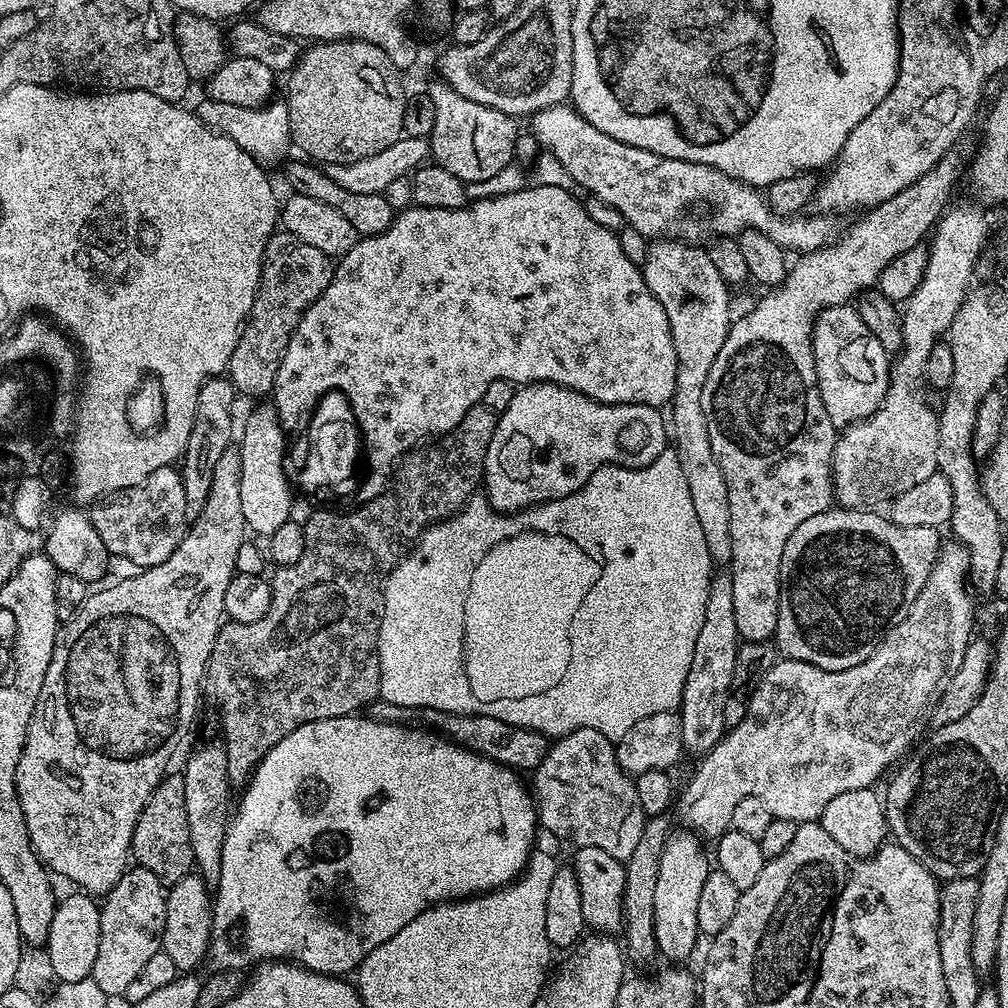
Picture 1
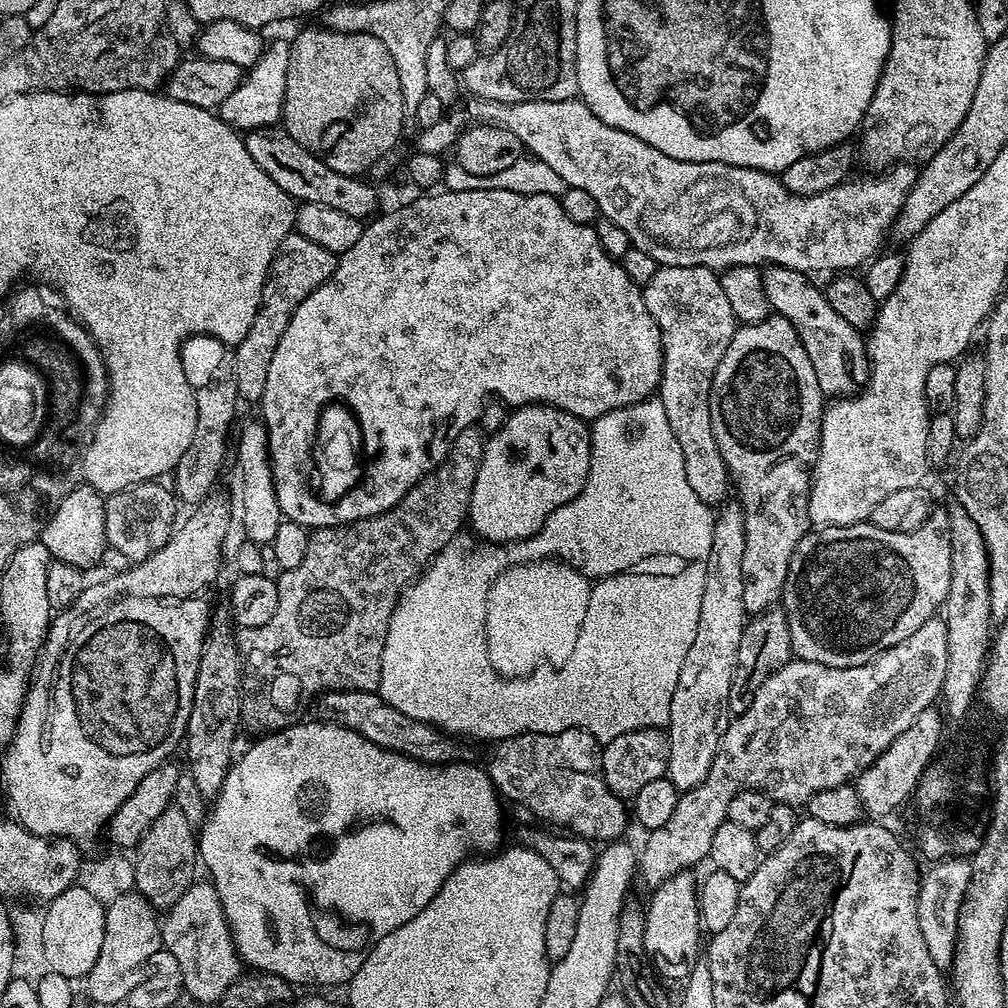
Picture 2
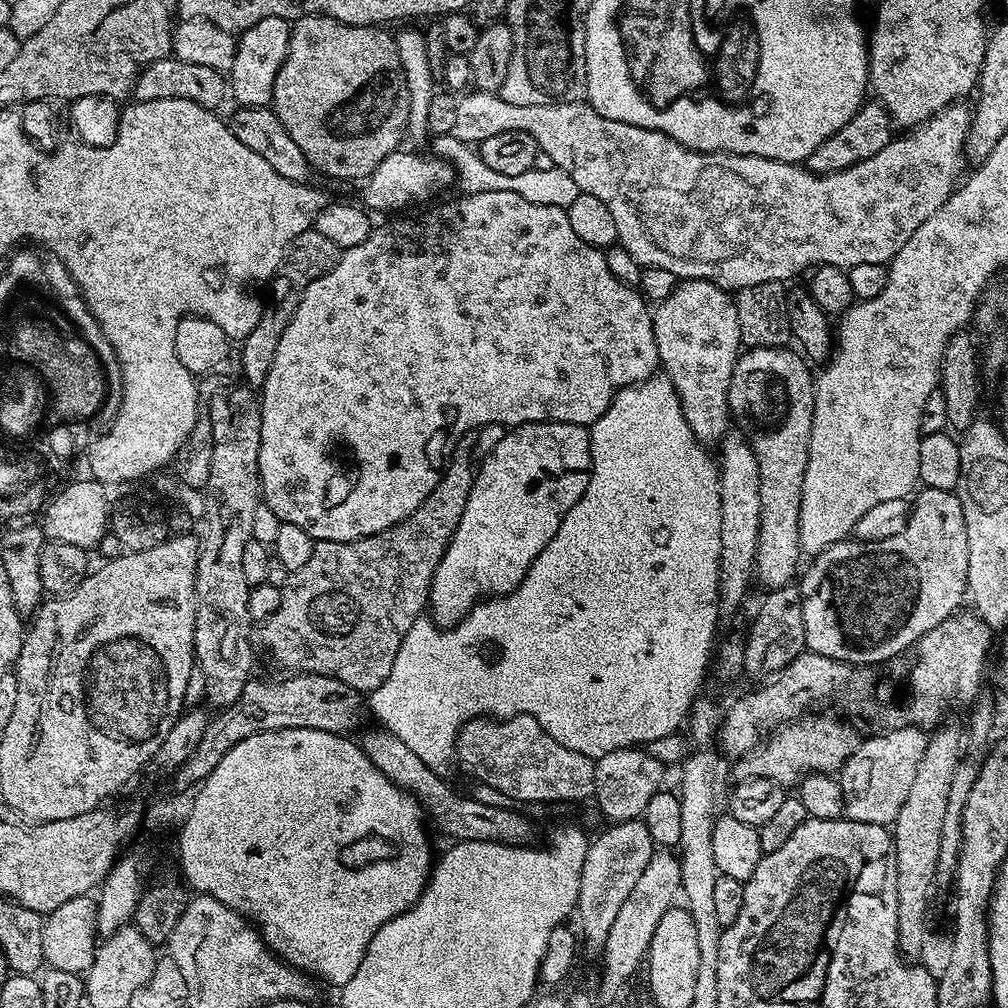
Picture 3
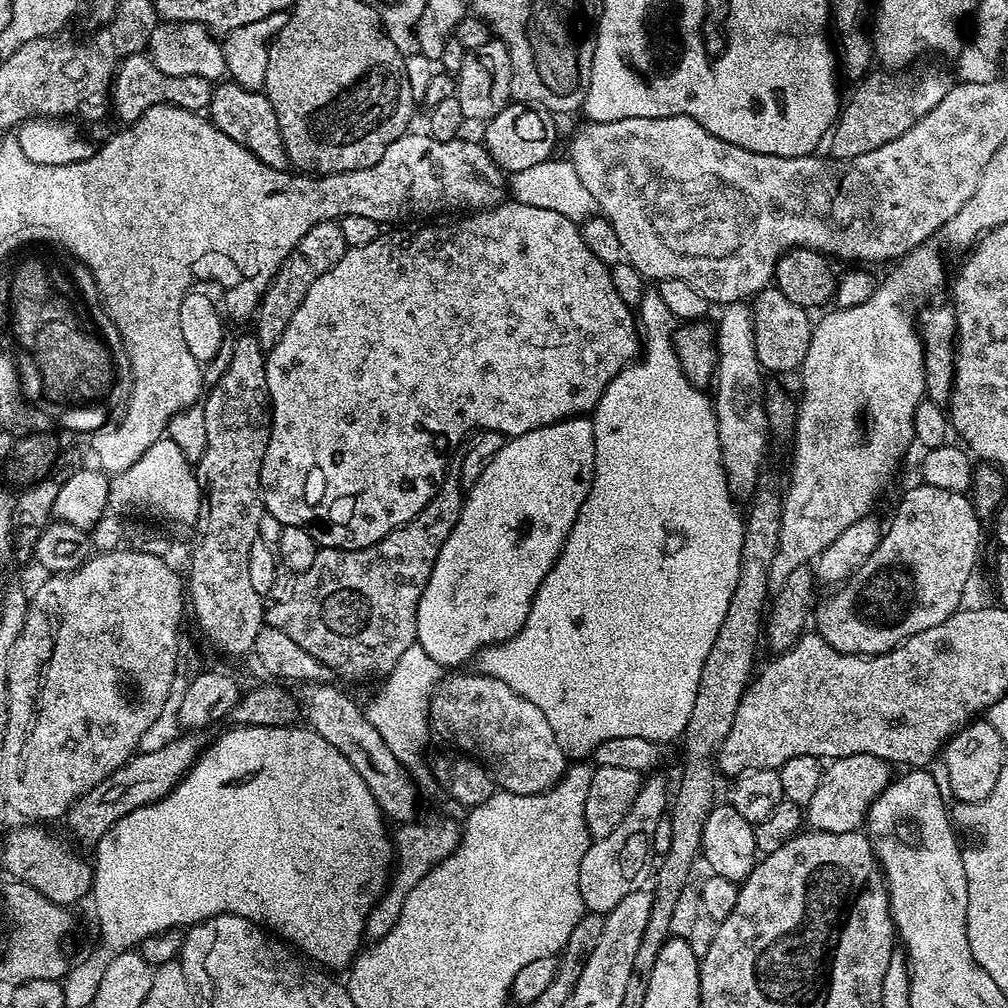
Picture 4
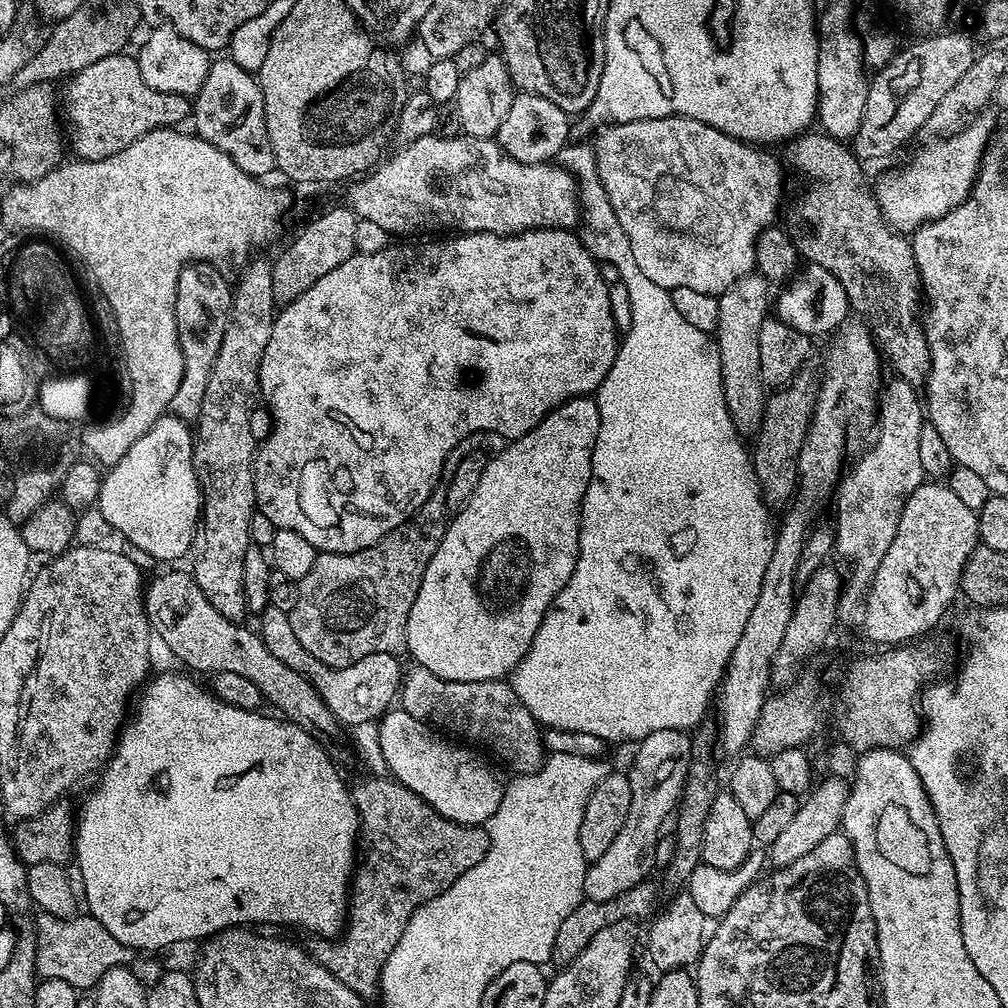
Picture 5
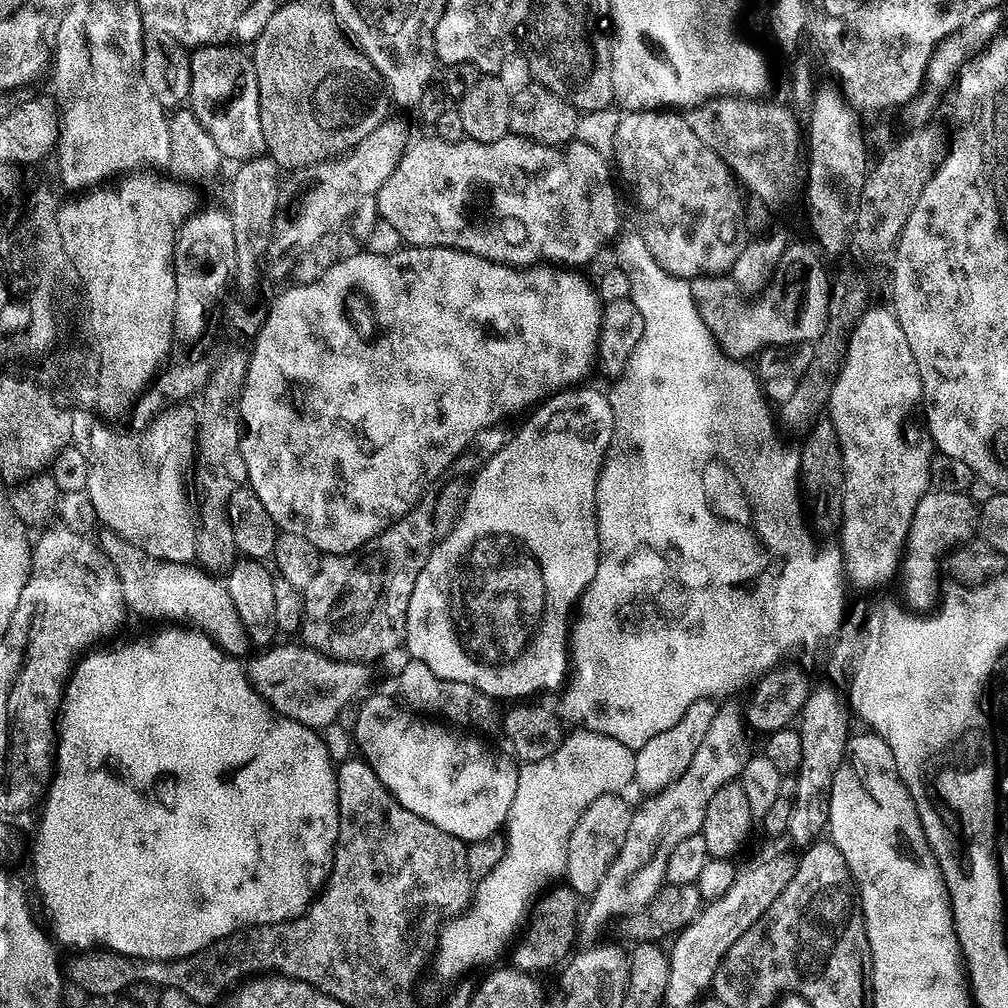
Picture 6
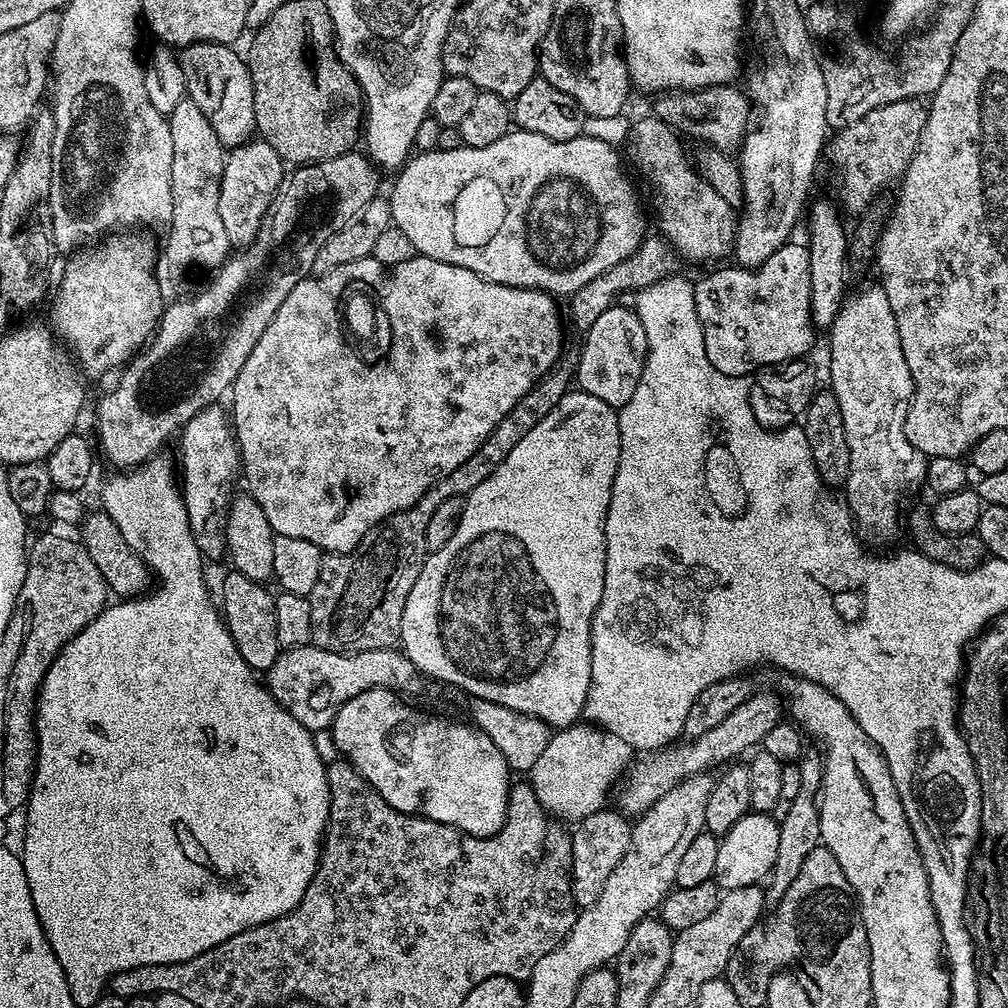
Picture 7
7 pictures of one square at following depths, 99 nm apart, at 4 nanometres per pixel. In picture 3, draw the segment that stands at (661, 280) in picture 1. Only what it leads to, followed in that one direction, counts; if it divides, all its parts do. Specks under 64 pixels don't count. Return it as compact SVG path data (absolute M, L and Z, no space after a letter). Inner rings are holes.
M680 280L676 285L676 289L670 293L666 299L659 301L659 303L655 305L654 311L652 312L652 325L654 326L654 338L656 339L658 354L660 355L660 368L662 369L663 375L667 376L668 380L672 383L672 386L680 399L682 414L686 418L690 430L698 439L700 439L701 444L705 446L719 445L730 426L730 413L728 411L730 378L734 374L736 357L739 356L742 351L740 327L738 326L738 310L736 309L735 299L733 299L725 289L720 288L709 280Z

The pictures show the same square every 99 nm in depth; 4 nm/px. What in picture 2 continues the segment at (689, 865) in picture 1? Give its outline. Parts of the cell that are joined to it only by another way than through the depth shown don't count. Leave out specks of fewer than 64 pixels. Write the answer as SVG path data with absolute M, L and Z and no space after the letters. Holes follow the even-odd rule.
M691 871L679 872L674 874L666 882L662 882L651 893L652 901L646 904L644 913L644 921L646 922L646 950L651 967L654 969L661 981L677 980L683 982L694 970L696 961L702 956L702 940L700 944L700 936L702 937L702 925L700 922L700 898L698 895L697 877L692 877Z

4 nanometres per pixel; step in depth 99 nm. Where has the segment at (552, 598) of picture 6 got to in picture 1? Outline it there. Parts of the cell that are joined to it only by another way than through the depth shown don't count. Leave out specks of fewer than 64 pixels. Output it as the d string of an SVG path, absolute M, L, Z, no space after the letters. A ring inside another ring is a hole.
M525 384L517 387L510 406L506 406L504 412L499 413L496 429L490 438L490 446L486 450L486 462L484 463L484 478L482 481L486 499L492 505L492 509L501 514L515 514L523 512L537 504L545 504L548 500L566 498L574 494L585 482L604 464L617 464L623 468L645 468L654 458L658 458L666 451L666 420L660 417L661 413L655 408L645 404L603 404L594 398L586 398L586 394L575 392L569 388L563 388L557 384Z

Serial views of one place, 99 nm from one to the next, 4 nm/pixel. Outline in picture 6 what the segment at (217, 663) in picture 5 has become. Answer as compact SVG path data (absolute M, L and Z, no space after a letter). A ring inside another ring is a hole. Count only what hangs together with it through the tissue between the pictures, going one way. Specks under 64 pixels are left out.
M101 531L98 543L110 558L118 578L122 582L122 598L124 607L129 613L141 616L144 620L169 620L172 626L187 626L198 633L203 633L225 656L244 658L250 649L250 641L246 630L242 626L242 618L238 618L238 610L234 610L234 602L230 602L227 583L216 581L205 569L189 562L179 564L169 560L158 560L154 556L145 554L136 544L123 540L116 532Z

